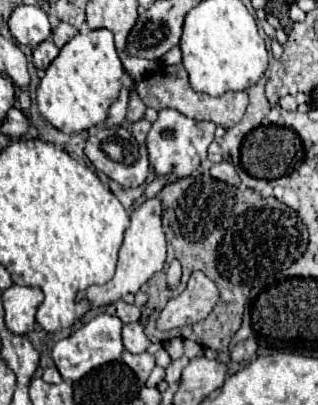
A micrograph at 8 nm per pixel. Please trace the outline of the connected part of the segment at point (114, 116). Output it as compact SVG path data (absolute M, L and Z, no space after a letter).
M124 87L118 95L118 99L112 103L112 107L108 109L108 119L106 119L106 127L118 127L124 117L126 117L126 105L128 105L128 93L130 89Z

